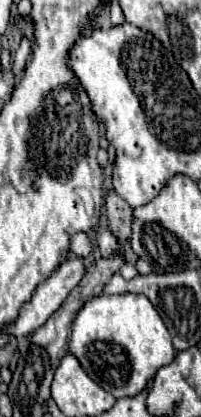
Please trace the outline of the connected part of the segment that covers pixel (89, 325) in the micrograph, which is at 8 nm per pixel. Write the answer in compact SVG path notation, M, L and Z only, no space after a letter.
M134 293L116 297L100 295L86 301L72 325L70 353L78 357L90 379L116 399L134 397L140 393L156 371L172 363L176 357L172 337L162 317L148 297Z

